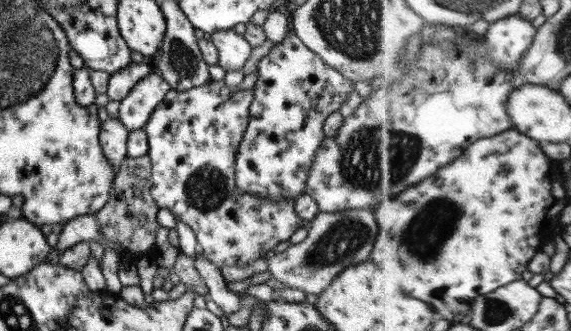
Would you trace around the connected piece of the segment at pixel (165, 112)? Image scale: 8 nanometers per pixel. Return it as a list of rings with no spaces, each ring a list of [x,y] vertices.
[[[222,79],[219,81],[209,80],[209,82],[206,82],[203,85],[189,88],[183,92],[169,89],[169,91],[166,92],[166,95],[164,95],[164,99],[162,99],[161,102],[158,102],[158,106],[154,108],[154,111],[152,111],[146,124],[143,126],[147,138],[147,155],[150,161],[150,196],[153,198],[153,201],[158,208],[167,208],[175,216],[176,220],[181,220],[192,229],[198,251],[201,251],[204,258],[206,258],[208,262],[212,262],[218,269],[222,268],[222,266],[244,267],[257,258],[261,258],[268,251],[274,253],[288,242],[290,236],[292,236],[292,233],[297,228],[302,228],[302,219],[297,217],[296,213],[294,213],[294,202],[290,199],[282,199],[280,201],[261,199],[260,197],[242,192],[236,186],[233,171],[234,159],[238,145],[243,138],[245,128],[247,127],[249,119],[248,106],[250,105],[250,101],[252,101],[252,91],[252,89],[242,90],[238,85],[229,87]]]

